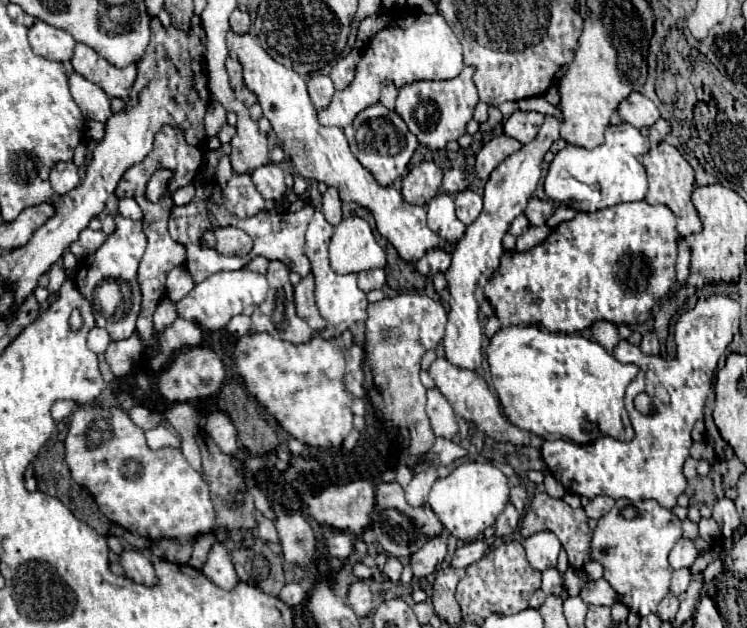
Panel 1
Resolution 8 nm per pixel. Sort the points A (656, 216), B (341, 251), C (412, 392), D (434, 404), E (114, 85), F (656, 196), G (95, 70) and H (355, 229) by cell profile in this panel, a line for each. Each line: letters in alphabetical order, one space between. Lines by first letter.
A
B H
C
D
E G
F

